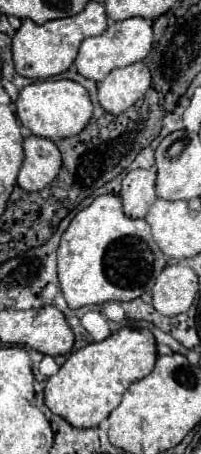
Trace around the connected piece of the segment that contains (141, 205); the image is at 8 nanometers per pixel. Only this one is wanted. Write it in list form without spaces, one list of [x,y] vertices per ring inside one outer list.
[[[135,169],[127,173],[121,189],[123,211],[127,217],[141,219],[147,215],[147,209],[157,199],[155,181],[157,181],[155,169]]]

